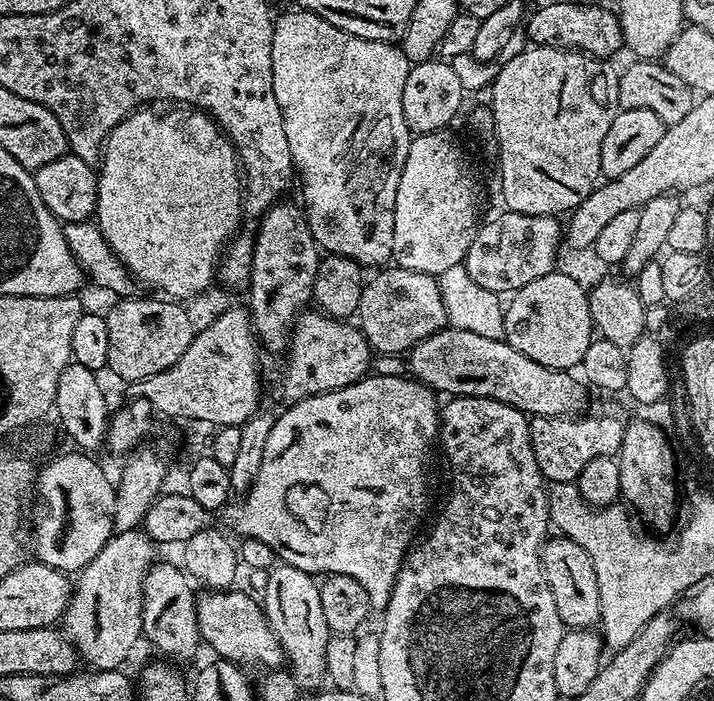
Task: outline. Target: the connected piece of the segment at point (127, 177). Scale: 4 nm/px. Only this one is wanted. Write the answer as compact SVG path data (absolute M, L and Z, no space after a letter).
M144 106L129 114L104 141L95 219L114 254L139 283L161 288L168 298L196 296L206 291L212 280L214 284L222 249L237 235L242 217L242 165L231 140L205 113L176 110L180 112L159 116L150 109Z

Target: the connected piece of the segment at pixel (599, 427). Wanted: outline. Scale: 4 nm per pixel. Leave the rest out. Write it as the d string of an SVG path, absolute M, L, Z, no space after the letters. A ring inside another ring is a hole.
M534 416L529 419L530 442L534 446L534 458L545 481L570 483L578 479L586 462L594 462L599 456L616 456L624 437L625 421L616 416Z

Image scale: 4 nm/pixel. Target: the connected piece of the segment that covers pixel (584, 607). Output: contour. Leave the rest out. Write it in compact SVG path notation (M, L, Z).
M556 534L545 539L539 554L546 586L550 586L550 594L554 594L554 606L558 606L558 618L564 623L565 629L592 628L599 625L597 575L594 574L594 563L586 550L568 536Z

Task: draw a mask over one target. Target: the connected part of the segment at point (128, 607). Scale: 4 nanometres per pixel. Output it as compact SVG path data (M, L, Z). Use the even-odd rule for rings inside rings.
M143 530L113 534L100 553L80 569L62 617L62 631L76 648L77 657L88 663L85 665L96 670L119 669L132 647L142 640L144 579L157 559L156 552L157 545Z

